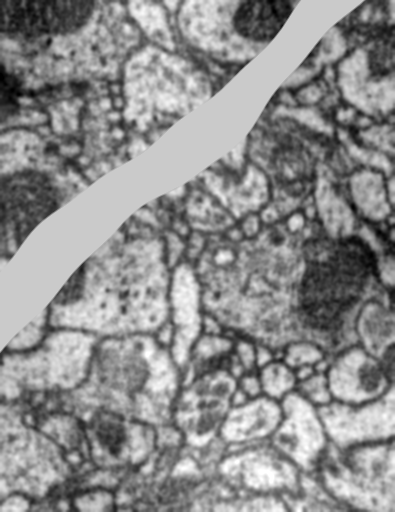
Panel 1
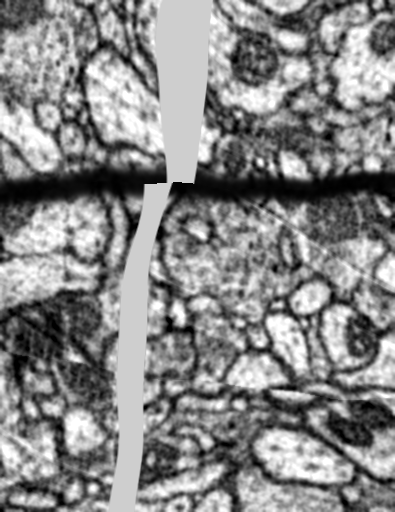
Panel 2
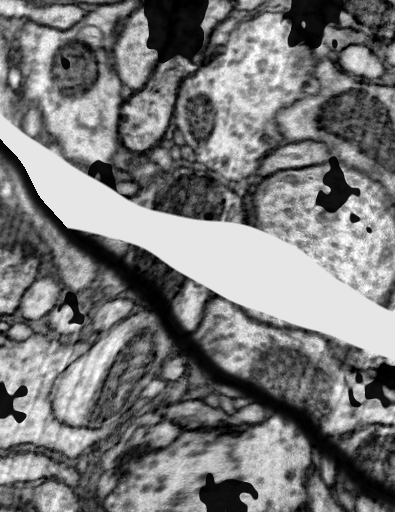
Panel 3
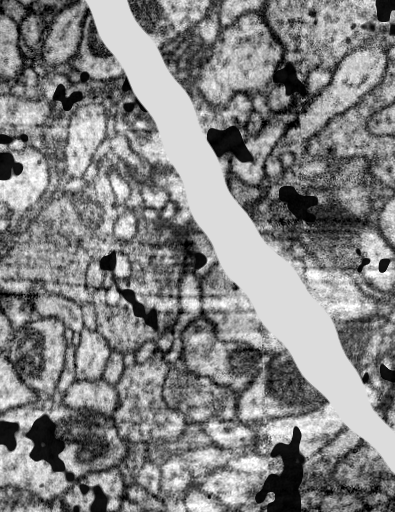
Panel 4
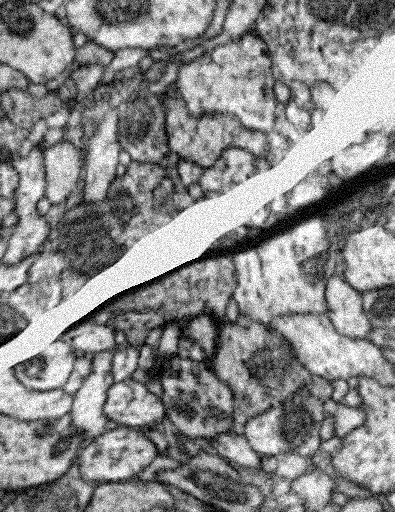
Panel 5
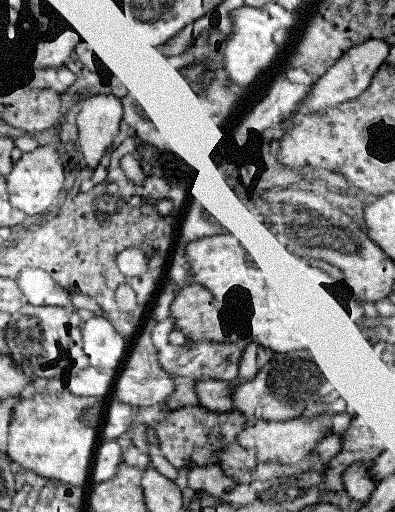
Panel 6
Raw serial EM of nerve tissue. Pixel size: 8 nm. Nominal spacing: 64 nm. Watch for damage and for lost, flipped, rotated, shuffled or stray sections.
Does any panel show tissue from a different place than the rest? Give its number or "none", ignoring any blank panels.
3

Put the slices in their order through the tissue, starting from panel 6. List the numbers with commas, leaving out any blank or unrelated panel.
6, 4, 2, 5, 1

